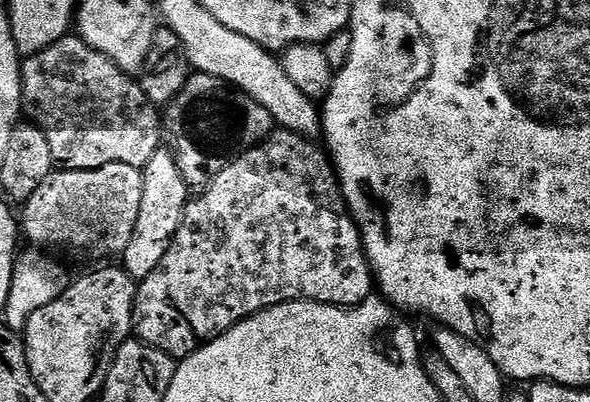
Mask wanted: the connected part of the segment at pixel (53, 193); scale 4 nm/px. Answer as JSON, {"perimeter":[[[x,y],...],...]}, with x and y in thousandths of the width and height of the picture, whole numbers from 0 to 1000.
{"perimeter":[[[186,408],[158,423],[95,423],[37,510],[37,585],[73,622],[108,617],[147,637],[200,639],[229,580],[241,480],[242,430],[225,413]]]}

